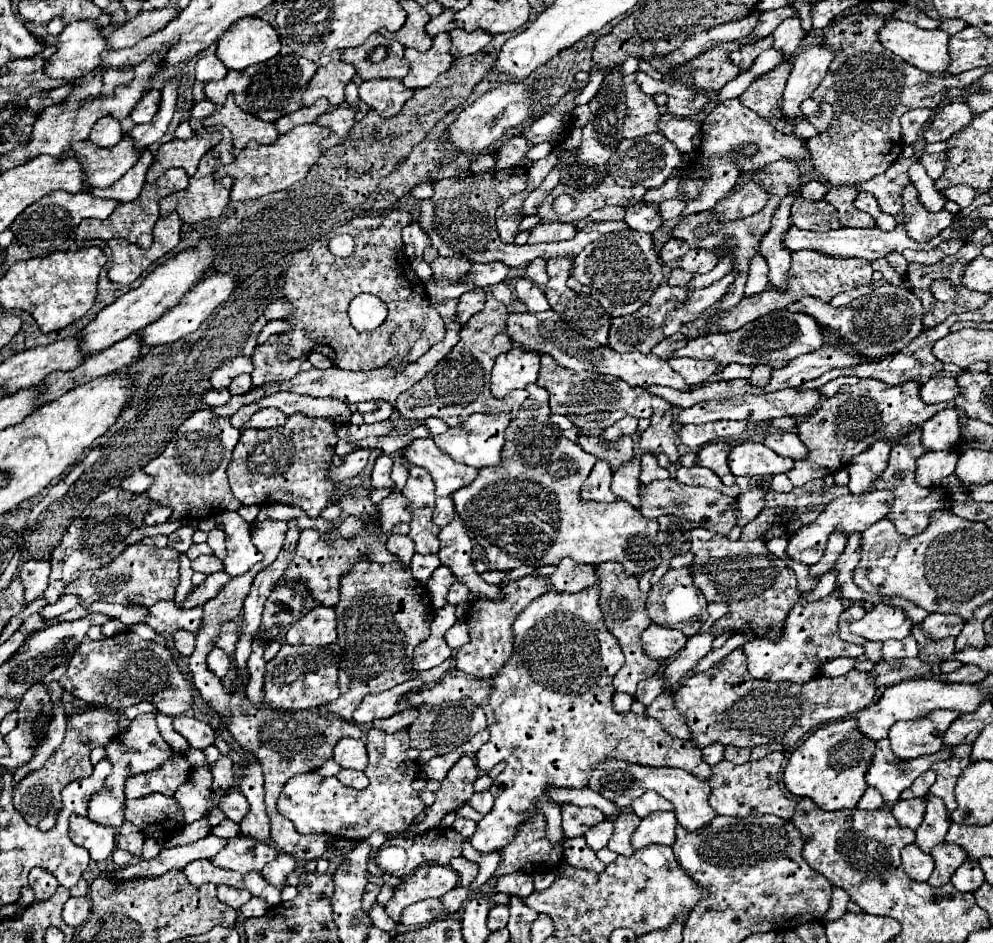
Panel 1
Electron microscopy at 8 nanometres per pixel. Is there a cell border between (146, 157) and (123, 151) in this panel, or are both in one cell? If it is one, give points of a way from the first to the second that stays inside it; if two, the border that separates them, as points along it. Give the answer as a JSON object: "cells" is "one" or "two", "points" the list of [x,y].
{"cells":"two","points":[[89,190],[107,188],[115,184],[116,180],[122,178],[132,166],[136,165],[139,151]]}

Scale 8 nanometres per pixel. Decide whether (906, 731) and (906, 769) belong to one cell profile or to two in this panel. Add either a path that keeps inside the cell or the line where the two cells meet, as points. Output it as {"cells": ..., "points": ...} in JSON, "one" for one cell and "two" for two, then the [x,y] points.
{"cells":"two","points":[[888,737],[894,754],[900,760],[913,760],[918,758],[918,756],[936,754],[943,747]]}

